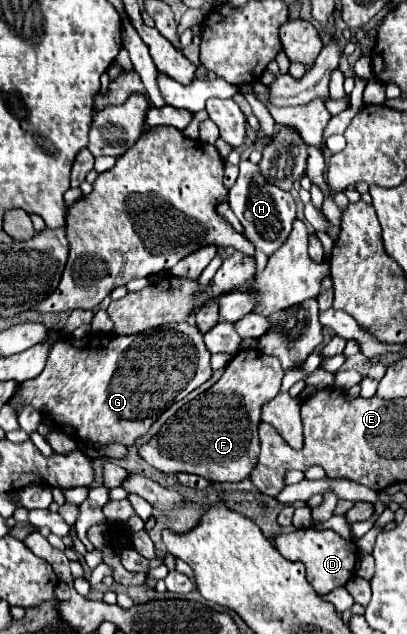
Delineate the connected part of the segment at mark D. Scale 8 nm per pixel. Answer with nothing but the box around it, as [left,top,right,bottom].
[274,527,358,595]

